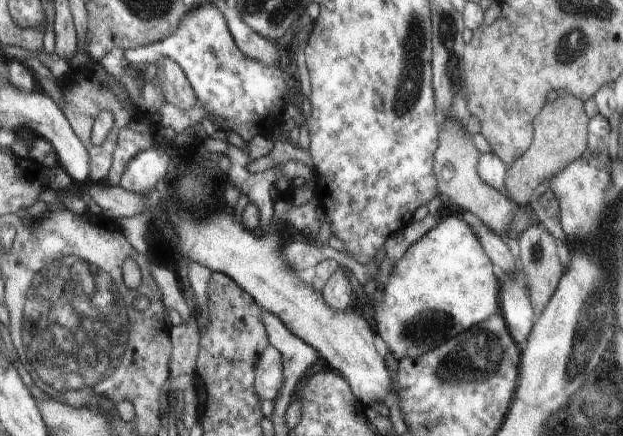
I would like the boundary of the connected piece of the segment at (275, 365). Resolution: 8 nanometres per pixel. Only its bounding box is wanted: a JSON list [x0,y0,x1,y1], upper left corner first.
[256,346,284,400]

